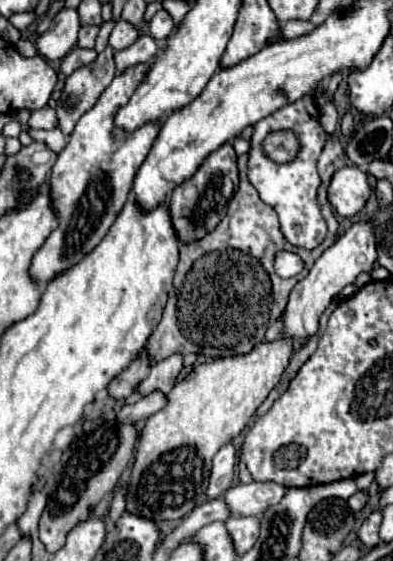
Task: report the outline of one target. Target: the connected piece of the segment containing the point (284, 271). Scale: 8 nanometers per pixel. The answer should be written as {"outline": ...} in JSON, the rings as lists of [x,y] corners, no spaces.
{"outline":[[[280,251],[276,255],[276,273],[282,277],[282,279],[288,279],[288,277],[294,277],[298,275],[302,269],[304,269],[304,263],[302,259],[296,255],[296,253],[288,253],[288,251]]]}

